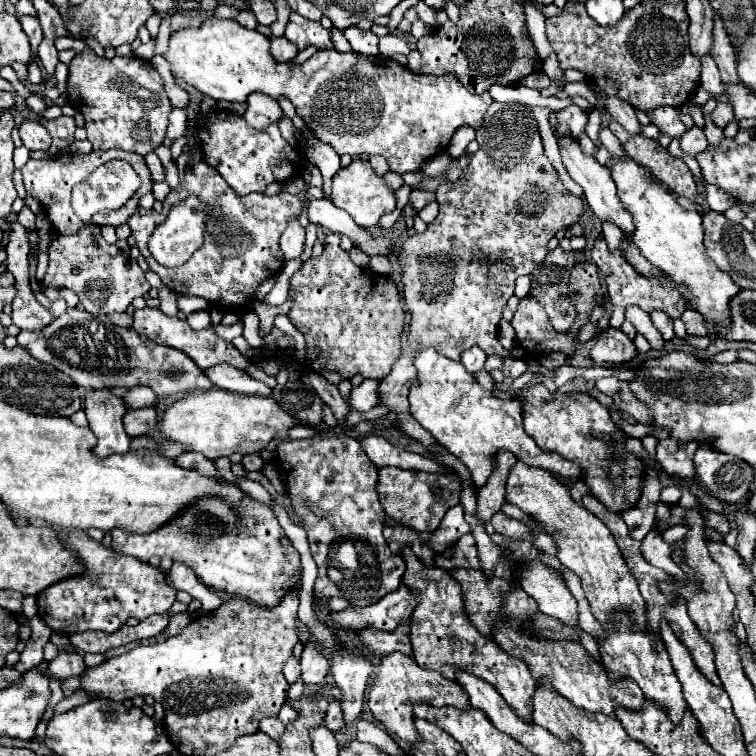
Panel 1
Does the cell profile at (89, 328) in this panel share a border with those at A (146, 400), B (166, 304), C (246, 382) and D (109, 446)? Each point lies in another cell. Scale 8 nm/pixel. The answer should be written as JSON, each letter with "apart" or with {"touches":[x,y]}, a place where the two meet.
{"A":{"touches":[148,387]},"B":"apart","C":{"touches":[207,378]},"D":{"touches":[97,389]}}

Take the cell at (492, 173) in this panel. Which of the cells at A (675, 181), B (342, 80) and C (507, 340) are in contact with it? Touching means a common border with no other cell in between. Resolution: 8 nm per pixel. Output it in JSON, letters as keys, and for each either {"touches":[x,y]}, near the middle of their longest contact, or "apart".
{"A":"apart","B":{"touches":[483,116]},"C":{"touches":[498,337]}}

